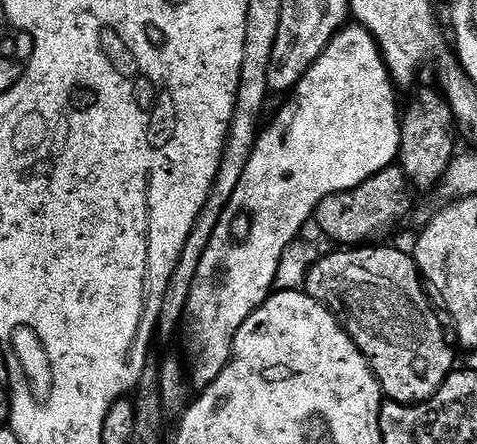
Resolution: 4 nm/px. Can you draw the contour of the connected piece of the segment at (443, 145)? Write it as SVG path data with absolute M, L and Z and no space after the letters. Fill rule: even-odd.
M436 90L421 91L409 108L404 108L401 119L401 149L399 166L414 188L429 191L440 184L455 154L453 148L453 127L455 120L449 104Z

